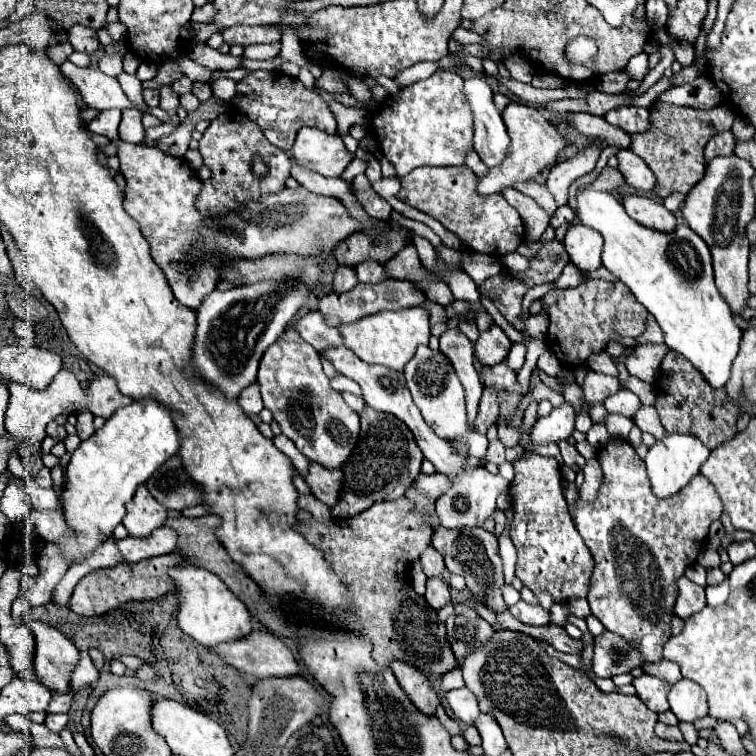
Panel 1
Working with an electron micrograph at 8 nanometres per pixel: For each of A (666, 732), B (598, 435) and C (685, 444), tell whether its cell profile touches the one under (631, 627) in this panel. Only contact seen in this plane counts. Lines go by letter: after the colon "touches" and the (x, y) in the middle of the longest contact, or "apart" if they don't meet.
A: apart
B: touches (604, 444)
C: touches (651, 487)

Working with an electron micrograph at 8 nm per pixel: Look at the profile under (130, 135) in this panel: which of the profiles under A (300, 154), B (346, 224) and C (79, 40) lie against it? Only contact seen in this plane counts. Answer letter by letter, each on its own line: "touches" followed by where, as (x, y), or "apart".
A: apart
B: touches (131, 142)
C: apart

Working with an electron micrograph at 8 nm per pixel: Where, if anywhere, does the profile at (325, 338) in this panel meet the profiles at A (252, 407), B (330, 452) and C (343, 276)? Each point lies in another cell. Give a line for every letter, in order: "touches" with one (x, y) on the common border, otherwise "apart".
A: apart
B: touches (306, 341)
C: apart

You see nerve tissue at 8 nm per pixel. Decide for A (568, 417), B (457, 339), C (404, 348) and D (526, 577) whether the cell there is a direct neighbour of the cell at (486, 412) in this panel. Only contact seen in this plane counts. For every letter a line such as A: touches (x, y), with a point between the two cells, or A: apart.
A: apart
B: touches (478, 404)
C: apart
D: apart

